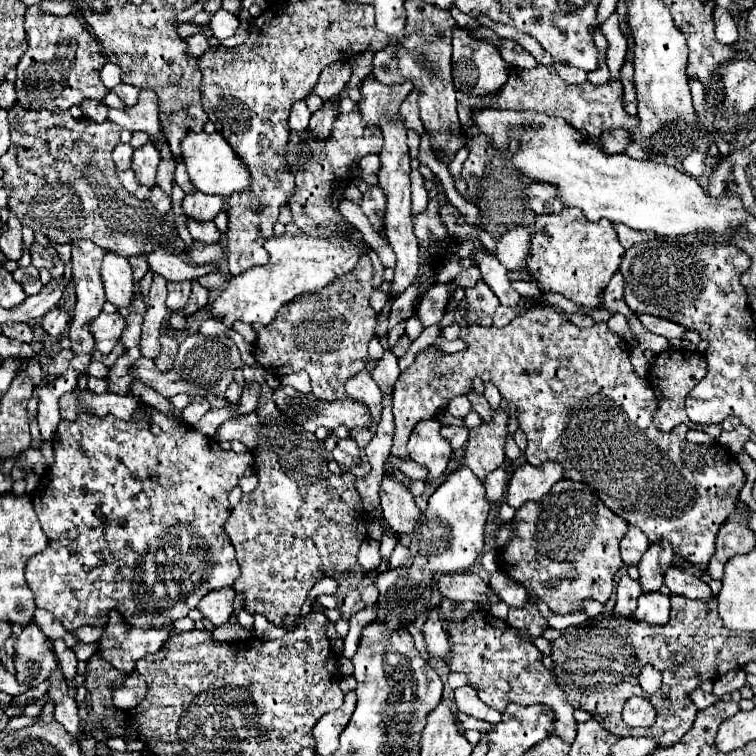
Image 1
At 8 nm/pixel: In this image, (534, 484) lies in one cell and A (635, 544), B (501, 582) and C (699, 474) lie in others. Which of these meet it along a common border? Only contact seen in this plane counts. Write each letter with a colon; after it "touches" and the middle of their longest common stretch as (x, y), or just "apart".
A: apart
B: apart
C: touches (549, 461)

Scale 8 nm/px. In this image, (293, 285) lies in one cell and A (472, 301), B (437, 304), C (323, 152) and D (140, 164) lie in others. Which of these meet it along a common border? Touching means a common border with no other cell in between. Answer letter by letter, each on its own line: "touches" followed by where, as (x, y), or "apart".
A: apart
B: apart
C: touches (320, 223)
D: apart

